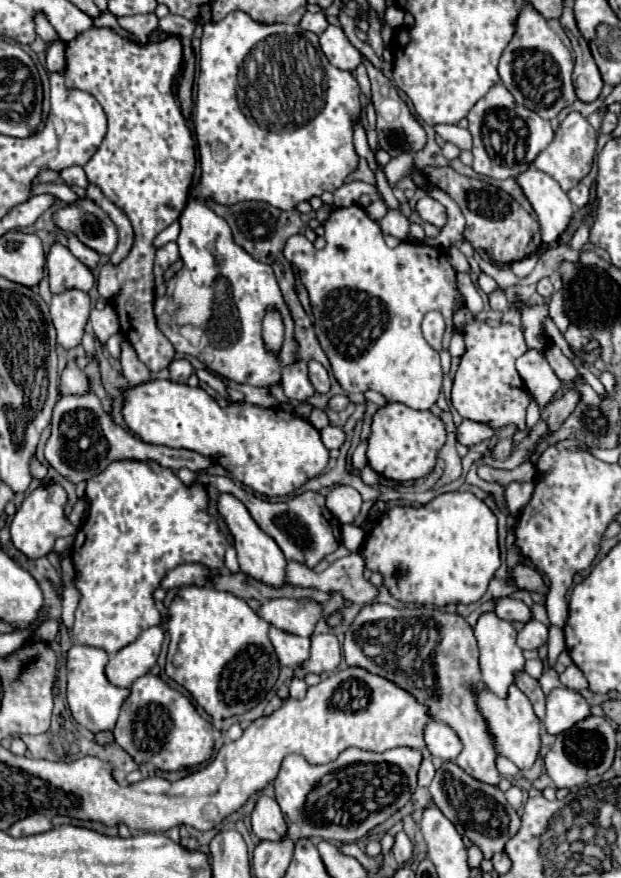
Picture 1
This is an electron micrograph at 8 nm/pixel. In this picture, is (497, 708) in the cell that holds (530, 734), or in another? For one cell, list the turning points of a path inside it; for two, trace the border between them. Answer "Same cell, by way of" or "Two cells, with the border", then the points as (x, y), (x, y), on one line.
Same cell, by way of (513, 734)

